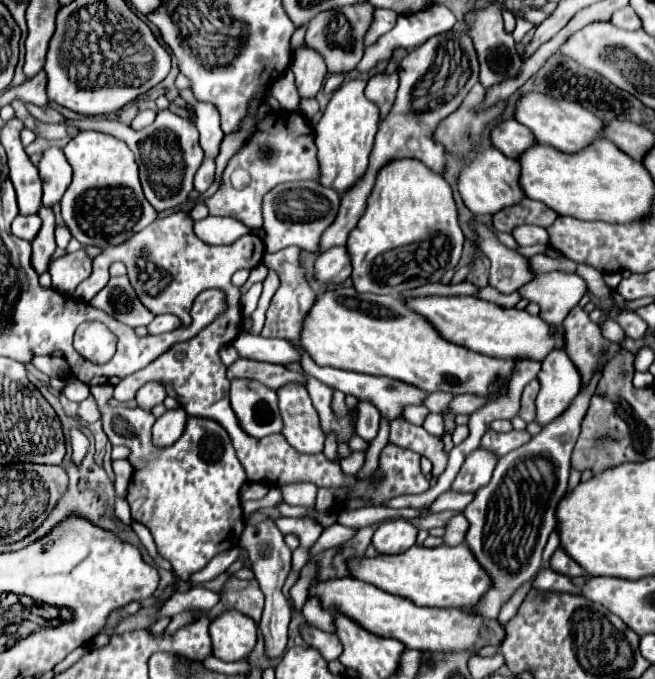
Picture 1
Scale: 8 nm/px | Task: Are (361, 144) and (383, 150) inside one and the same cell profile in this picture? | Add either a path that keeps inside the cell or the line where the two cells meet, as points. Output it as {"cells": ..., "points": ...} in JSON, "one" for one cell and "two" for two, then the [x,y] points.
{"cells":"two","points":[[355,184],[368,169],[370,152],[372,151],[374,138],[376,132],[378,132],[378,124],[382,116]]}

